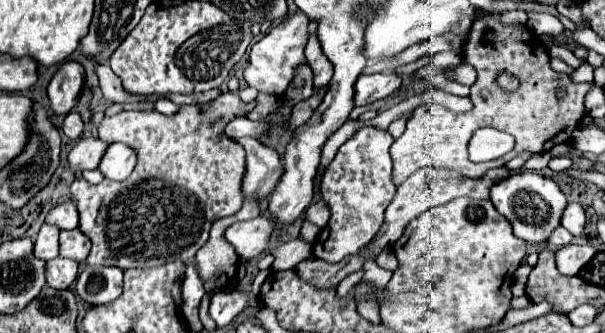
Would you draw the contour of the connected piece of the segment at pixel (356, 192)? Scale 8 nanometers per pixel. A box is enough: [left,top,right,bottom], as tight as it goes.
[313,127,397,263]

